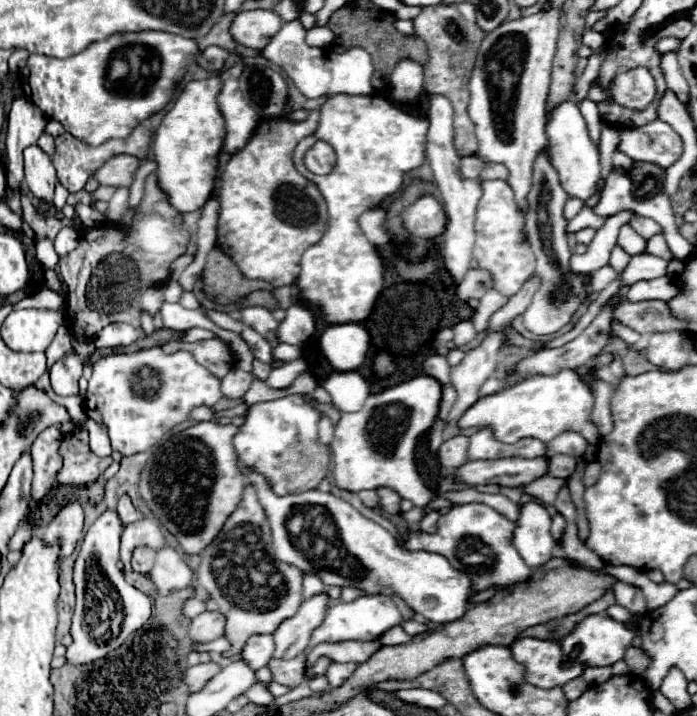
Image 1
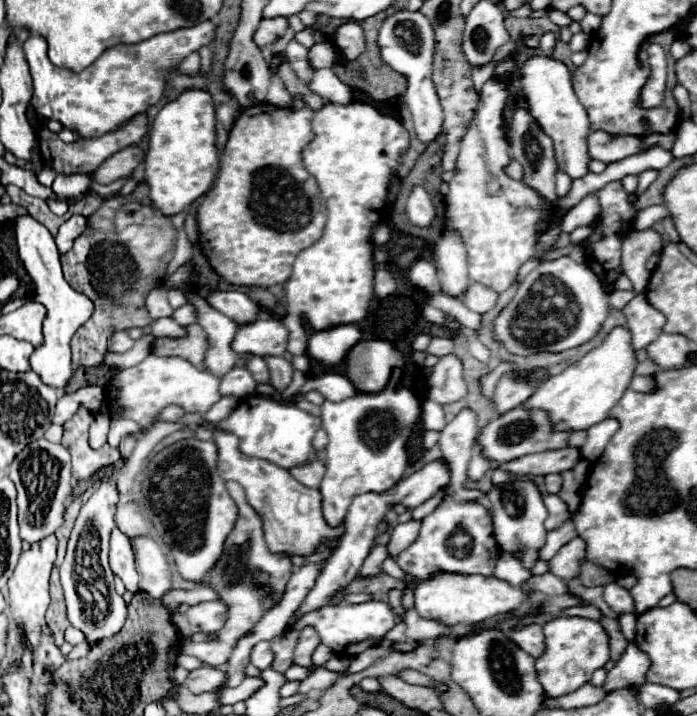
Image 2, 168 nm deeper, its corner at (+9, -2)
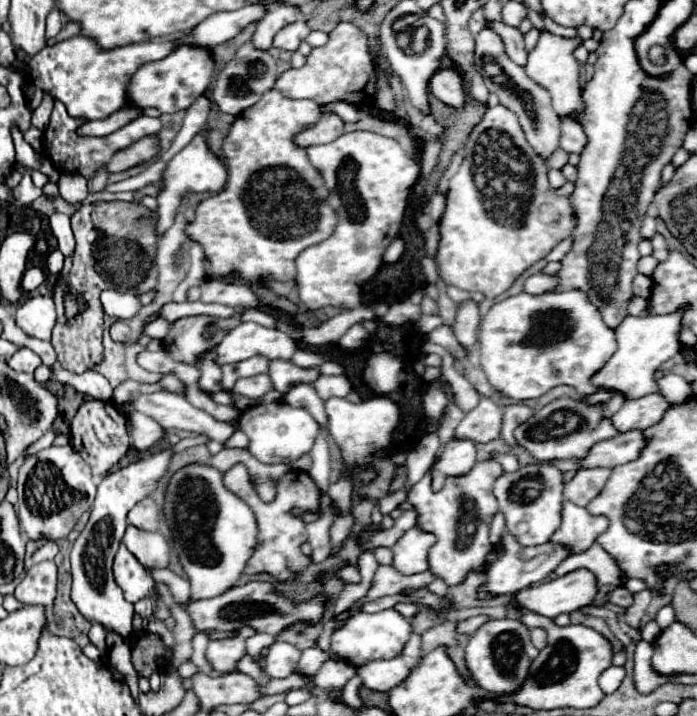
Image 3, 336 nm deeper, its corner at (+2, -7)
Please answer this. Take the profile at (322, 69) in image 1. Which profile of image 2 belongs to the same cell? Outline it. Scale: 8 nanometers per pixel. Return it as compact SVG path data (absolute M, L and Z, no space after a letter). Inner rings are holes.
M332 68L316 70L312 84L308 86L312 92L320 94L322 98L334 102L334 104L350 104L352 102L352 88L346 86Z

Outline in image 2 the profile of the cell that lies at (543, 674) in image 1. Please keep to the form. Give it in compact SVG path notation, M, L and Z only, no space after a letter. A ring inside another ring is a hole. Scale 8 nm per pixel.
M528 624L522 628L514 628L510 630L510 638L530 656L538 658L544 652L544 634L542 634L542 626L538 624Z

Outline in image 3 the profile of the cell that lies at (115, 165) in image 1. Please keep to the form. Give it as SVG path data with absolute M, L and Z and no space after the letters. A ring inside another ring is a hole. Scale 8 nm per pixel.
M155 135L143 137L141 141L133 143L129 149L115 153L113 159L109 161L107 169L109 169L109 173L121 173L121 171L127 171L135 165L143 165L143 163L151 161L157 153L159 153L159 139Z

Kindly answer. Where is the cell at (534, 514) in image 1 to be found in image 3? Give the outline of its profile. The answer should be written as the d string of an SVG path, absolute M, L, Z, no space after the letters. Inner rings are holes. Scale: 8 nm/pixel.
M535 463L521 467L515 473L501 475L493 483L493 493L499 501L499 511L505 515L507 533L511 533L521 545L539 545L545 539L551 539L561 523L563 475L551 463Z

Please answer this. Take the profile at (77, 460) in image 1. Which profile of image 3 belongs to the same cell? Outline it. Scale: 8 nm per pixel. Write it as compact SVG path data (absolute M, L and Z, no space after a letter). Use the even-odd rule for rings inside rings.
M85 401L77 415L71 421L71 443L73 449L83 457L83 461L91 467L93 475L105 475L127 451L129 451L129 433L127 433L127 417L111 403L111 401Z

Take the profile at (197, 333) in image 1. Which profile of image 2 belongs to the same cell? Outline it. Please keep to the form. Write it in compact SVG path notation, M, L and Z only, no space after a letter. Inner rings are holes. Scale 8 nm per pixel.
M158 318L158 320L154 320L150 324L150 328L152 328L152 336L154 338L164 338L164 336L168 336L168 338L180 338L180 336L186 334L184 326L176 324L174 318Z

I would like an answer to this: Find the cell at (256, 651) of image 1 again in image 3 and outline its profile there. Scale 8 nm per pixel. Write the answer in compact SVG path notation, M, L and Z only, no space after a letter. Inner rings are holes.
M273 643L265 657L265 673L269 677L289 677L301 657L301 651L291 643Z

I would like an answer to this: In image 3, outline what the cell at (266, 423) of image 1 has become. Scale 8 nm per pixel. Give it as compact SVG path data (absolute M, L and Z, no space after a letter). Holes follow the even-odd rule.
M281 401L259 403L255 407L249 407L239 415L237 423L239 423L237 427L249 437L249 451L261 463L287 463L289 465L297 461L301 455L311 451L315 437L319 433L319 425L309 411L295 409Z

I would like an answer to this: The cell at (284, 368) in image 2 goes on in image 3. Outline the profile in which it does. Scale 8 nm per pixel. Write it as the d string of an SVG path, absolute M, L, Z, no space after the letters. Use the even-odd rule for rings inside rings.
M297 383L295 389L291 389L291 391L287 391L287 393L283 395L283 401L289 403L291 407L303 407L303 409L307 409L321 427L327 427L325 405L323 405L323 401L317 397L317 393L315 393L315 389L313 389L311 385L307 385L307 383Z

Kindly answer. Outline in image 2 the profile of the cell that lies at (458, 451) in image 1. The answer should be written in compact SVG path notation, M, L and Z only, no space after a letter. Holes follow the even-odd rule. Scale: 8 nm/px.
M460 410L440 432L440 448L444 460L452 470L452 492L458 498L472 498L472 492L466 490L466 472L472 458L472 446L478 436L478 418L474 410Z

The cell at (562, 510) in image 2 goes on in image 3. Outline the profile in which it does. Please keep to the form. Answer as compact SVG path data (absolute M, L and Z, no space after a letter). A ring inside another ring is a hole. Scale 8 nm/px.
M569 501L563 503L561 517L561 527L553 533L551 541L569 545L573 553L585 551L595 541L595 537L601 535L609 525L605 517L595 517L585 507L573 505Z

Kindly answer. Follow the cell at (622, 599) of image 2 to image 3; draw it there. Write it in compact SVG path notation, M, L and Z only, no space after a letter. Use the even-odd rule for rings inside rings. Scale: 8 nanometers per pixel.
M617 587L613 593L611 593L611 603L627 609L633 605L633 595L625 589L625 587Z

